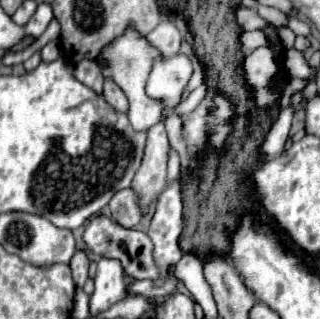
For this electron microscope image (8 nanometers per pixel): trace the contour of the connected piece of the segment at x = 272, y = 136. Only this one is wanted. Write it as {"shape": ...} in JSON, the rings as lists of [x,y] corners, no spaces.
{"shape":[[[302,90],[300,92],[294,92],[292,100],[290,100],[290,106],[284,108],[278,116],[278,120],[272,124],[264,144],[262,144],[262,152],[266,158],[270,156],[276,156],[284,150],[284,144],[288,140],[288,132],[290,132],[290,124],[292,124],[292,118],[294,118],[294,112],[296,112],[296,106],[302,102]]]}

